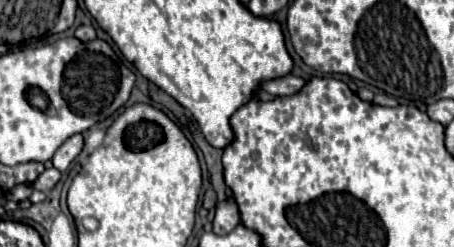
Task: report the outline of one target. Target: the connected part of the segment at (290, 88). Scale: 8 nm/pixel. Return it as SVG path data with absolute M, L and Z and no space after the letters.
M289 74L289 76L285 76L285 78L265 82L261 88L267 90L269 94L273 94L273 96L293 96L293 94L297 94L305 84L307 84L305 78L299 78L299 76Z

